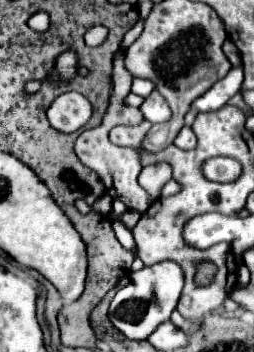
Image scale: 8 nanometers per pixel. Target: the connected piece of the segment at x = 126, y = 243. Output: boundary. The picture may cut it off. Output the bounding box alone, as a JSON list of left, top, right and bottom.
[114,225,136,249]

